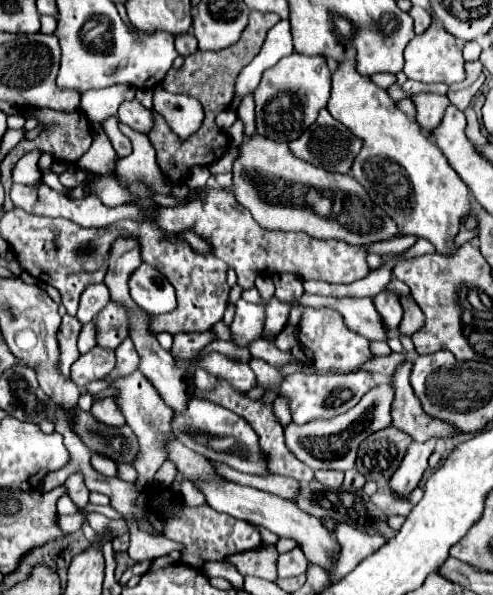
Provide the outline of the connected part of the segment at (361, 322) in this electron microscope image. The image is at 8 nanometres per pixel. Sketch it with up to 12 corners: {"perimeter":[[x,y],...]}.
{"perimeter":[[303,294],[297,304],[331,304],[347,328],[367,340],[387,340],[371,298]]}

